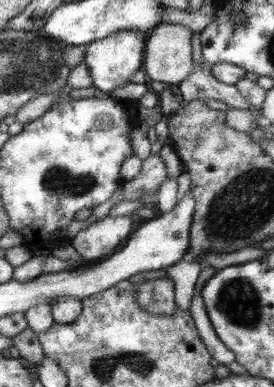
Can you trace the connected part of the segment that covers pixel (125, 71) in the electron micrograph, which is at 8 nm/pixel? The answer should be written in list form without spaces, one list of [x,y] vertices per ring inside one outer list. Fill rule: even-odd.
[[[123,30],[86,45],[84,59],[85,64],[88,66],[93,86],[104,93],[111,94],[117,88],[125,87],[127,83],[131,83],[131,77],[138,70],[141,70],[146,36],[146,31]]]

